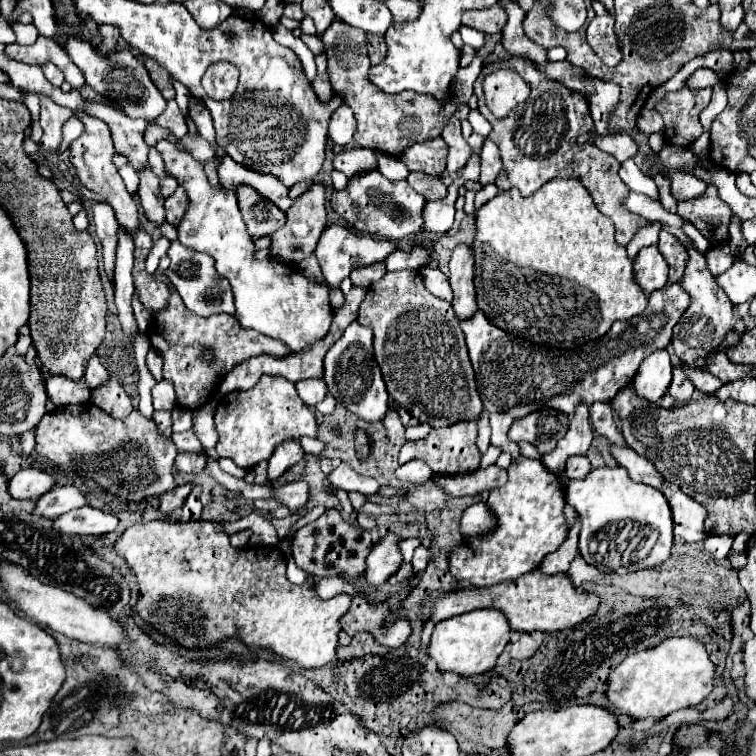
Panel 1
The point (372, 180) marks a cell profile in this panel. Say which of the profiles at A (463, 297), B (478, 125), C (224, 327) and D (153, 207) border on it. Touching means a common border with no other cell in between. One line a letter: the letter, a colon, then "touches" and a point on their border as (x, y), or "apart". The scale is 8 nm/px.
A: apart
B: apart
C: apart
D: apart

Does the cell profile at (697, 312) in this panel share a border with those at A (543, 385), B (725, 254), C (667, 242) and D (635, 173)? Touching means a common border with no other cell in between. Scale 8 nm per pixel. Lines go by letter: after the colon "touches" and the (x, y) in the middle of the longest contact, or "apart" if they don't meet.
A: touches (683, 311)
B: touches (707, 267)
C: touches (685, 262)
D: apart

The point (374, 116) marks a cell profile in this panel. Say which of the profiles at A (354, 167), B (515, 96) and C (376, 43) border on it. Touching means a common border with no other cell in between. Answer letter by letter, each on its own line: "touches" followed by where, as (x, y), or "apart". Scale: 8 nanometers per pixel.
A: touches (367, 148)
B: apart
C: touches (367, 49)

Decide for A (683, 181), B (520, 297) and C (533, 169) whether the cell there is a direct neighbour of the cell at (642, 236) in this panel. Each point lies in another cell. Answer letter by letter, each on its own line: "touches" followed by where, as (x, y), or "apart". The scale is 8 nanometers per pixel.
A: apart
B: touches (627, 254)
C: touches (635, 231)

